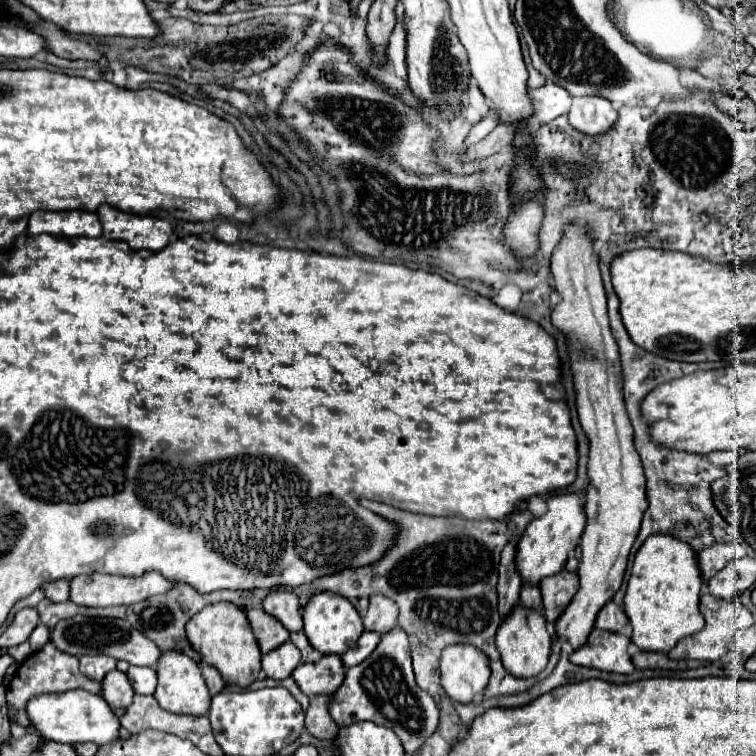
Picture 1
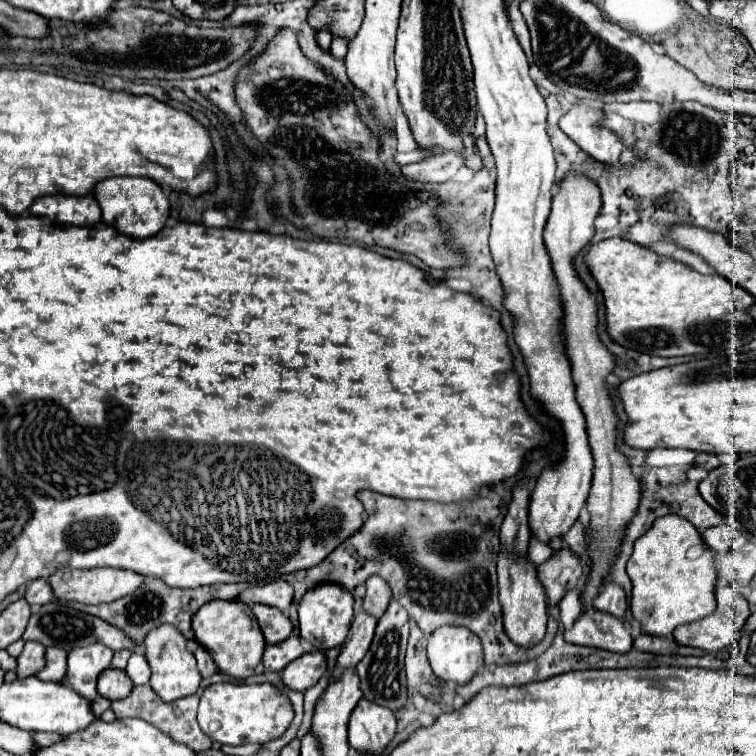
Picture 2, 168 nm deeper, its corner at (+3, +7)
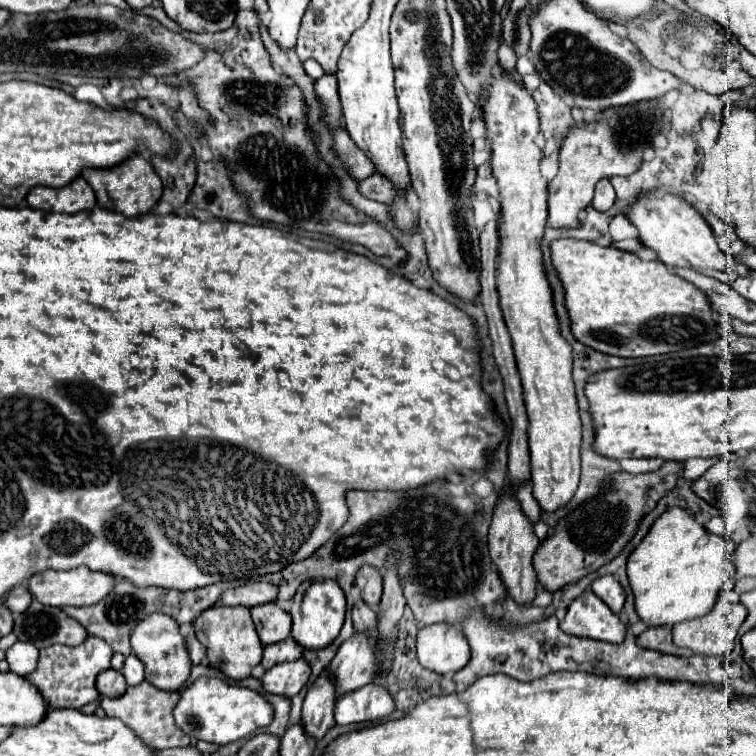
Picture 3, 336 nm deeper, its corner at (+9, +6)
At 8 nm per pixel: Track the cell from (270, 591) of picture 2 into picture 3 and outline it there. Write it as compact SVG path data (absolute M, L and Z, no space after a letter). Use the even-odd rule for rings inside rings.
M249 582L237 588L229 588L221 594L219 602L225 606L259 606L277 598L277 586L269 582Z

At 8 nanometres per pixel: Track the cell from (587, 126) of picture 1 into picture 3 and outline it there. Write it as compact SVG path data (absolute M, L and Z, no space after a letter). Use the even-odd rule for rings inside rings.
M601 180L595 188L595 196L591 200L591 206L597 210L597 212L607 212L615 202L615 192L613 192L613 186L609 180Z

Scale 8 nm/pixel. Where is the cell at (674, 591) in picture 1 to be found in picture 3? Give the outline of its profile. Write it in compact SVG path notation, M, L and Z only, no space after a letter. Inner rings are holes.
M667 508L651 526L647 536L641 540L641 544L631 552L627 560L627 574L629 574L629 584L635 596L635 610L639 618L647 626L675 626L677 622L689 620L689 618L699 618L707 612L717 602L717 596L723 588L725 582L729 582L735 574L733 566L733 552L735 544L727 536L717 536L707 532L701 524L695 522L693 514L685 508Z

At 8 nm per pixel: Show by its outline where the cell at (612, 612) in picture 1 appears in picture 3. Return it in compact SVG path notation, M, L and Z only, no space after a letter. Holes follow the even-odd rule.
M611 574L597 578L597 580L593 582L593 592L595 592L615 614L621 612L621 608L623 608L623 604L625 604L625 598L627 598L623 586L621 586L619 580L617 580L615 576L611 576Z

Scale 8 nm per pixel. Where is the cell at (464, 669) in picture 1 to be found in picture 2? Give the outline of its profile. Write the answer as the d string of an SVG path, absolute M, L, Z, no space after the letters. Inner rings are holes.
M445 625L439 627L427 645L427 655L433 673L443 681L467 685L485 665L481 639L469 629Z

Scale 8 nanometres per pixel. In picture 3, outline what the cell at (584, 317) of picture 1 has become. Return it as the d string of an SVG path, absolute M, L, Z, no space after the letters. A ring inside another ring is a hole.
M659 98L607 108L601 114L601 120L583 122L569 128L563 140L559 154L559 172L549 184L549 224L553 228L577 228L579 212L589 206L595 184L601 178L627 176L639 170L643 162L643 150L649 144L649 132L663 126Z

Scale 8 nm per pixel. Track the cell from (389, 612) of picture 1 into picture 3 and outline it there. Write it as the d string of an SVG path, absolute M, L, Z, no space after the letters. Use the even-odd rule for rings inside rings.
M363 564L363 566L357 570L355 584L361 588L361 598L363 598L371 608L375 608L375 606L379 604L381 592L383 592L381 572L377 572L377 568L373 568L373 566L369 566L369 564Z

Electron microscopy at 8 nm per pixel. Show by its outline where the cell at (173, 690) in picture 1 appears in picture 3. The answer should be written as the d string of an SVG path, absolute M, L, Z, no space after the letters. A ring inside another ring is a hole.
M153 612L145 620L141 620L131 632L131 650L145 664L145 680L161 690L179 690L181 684L189 678L191 658L185 648L185 640L179 634L179 624L165 614Z

